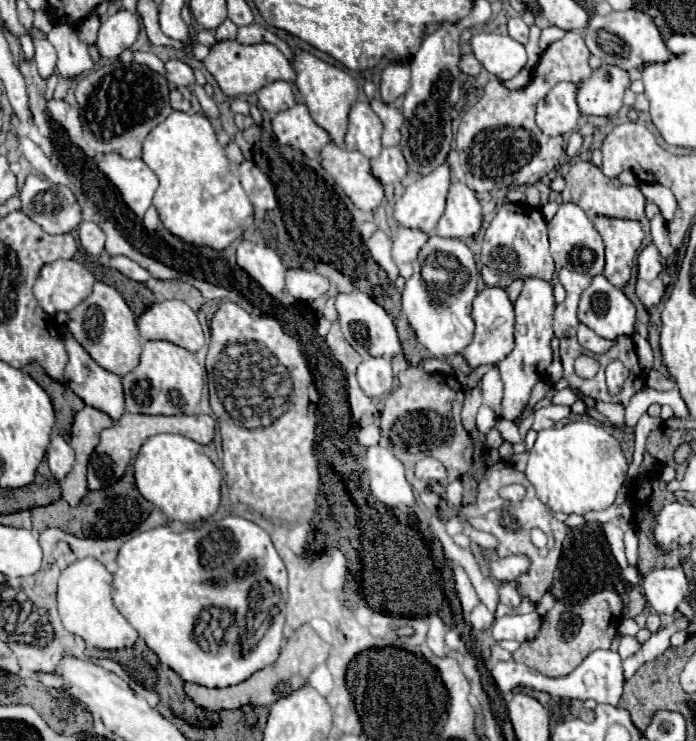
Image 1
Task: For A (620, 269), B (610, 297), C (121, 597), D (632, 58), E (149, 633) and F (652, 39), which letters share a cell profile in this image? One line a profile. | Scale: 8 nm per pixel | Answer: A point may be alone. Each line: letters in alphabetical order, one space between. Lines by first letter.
A
B
C E
D F

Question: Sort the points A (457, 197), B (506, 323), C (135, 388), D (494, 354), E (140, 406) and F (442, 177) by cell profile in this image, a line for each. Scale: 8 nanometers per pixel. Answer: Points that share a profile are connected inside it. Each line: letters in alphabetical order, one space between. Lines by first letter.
A
B D
C E
F

